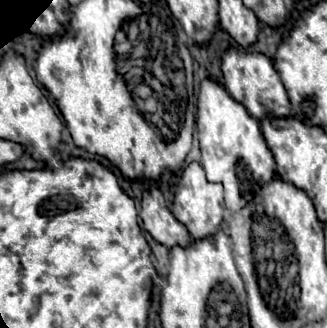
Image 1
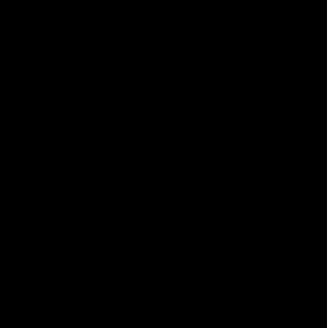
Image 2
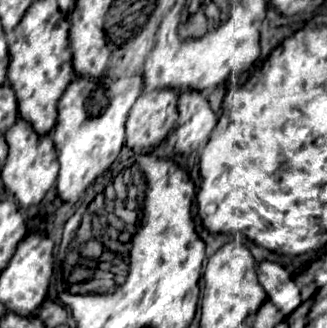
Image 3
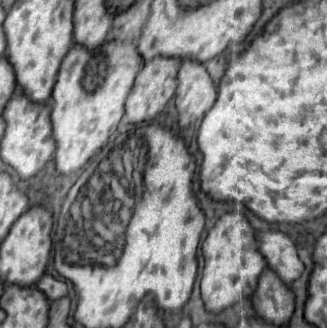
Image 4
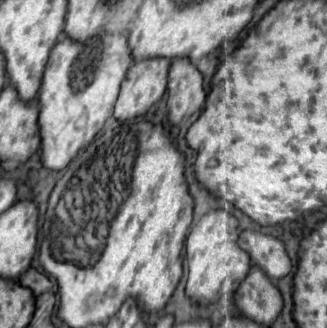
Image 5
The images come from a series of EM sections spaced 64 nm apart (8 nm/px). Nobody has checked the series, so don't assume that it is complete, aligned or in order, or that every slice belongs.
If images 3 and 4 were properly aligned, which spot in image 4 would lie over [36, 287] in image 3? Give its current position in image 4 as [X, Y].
[37, 266]

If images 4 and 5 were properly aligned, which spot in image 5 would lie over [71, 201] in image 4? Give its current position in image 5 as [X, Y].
[58, 201]

